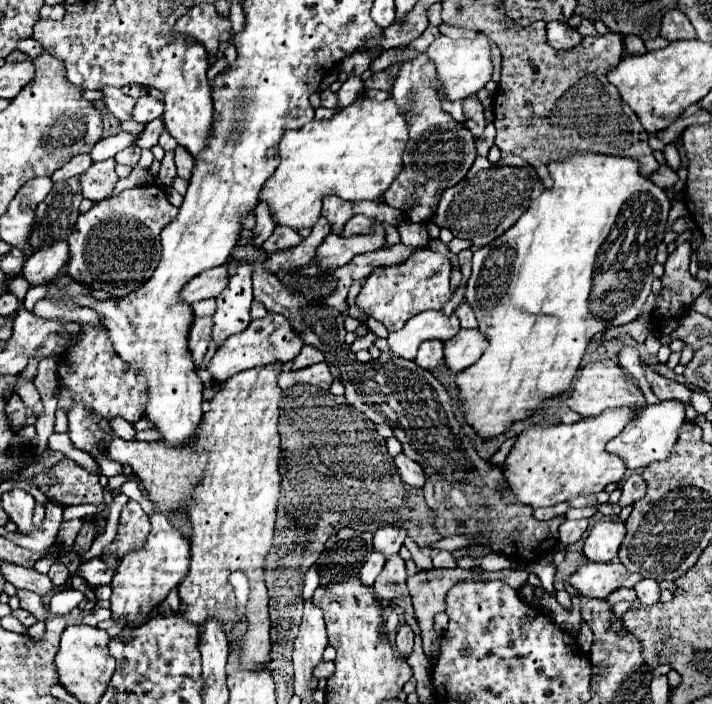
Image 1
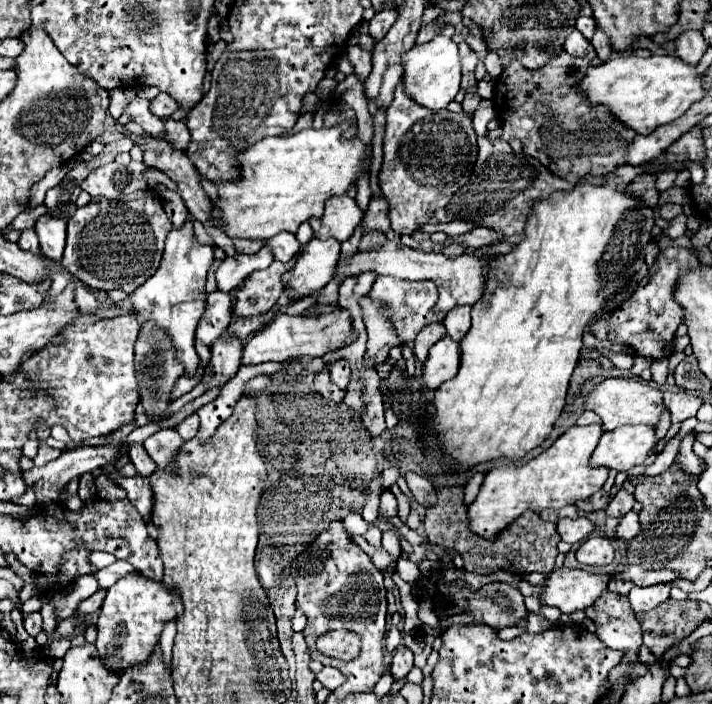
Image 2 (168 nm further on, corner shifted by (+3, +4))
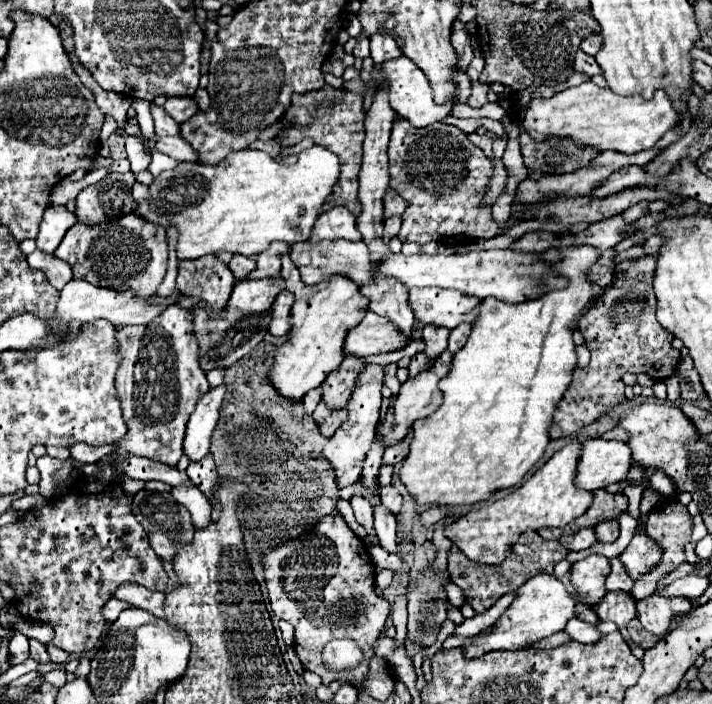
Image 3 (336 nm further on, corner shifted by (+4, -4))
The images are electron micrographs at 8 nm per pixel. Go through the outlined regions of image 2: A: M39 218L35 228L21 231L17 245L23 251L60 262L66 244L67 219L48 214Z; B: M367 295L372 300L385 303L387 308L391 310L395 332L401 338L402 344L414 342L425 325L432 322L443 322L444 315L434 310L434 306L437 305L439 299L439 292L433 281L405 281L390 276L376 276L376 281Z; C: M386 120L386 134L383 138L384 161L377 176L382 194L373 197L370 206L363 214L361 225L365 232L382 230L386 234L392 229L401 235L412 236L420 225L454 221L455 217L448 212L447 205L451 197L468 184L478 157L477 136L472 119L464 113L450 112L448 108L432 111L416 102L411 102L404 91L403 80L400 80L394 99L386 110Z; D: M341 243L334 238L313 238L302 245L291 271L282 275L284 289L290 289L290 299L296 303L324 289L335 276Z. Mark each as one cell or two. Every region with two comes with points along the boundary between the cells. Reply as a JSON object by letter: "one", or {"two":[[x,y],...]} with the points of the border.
{"A":{"two":[[35,228],[34,232],[44,256]]},"B":"one","C":{"two":[[382,194],[388,204],[388,220],[391,228]]},"D":"one"}

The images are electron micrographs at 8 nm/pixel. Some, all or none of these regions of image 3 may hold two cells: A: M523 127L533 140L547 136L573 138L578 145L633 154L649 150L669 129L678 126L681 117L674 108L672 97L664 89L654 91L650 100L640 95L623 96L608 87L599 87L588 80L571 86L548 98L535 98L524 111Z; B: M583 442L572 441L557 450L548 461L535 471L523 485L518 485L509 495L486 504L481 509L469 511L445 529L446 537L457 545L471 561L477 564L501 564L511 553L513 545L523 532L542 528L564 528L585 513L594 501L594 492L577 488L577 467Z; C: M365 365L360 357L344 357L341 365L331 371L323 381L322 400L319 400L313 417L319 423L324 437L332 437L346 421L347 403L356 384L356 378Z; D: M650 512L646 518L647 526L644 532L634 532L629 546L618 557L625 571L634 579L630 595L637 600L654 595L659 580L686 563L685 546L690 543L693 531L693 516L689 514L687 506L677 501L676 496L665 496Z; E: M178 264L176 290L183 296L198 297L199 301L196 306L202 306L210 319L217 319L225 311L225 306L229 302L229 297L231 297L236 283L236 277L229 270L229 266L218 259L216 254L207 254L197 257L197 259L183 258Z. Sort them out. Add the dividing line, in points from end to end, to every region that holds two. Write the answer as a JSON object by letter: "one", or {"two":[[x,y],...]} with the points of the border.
{"A":"one","B":"one","C":{"two":[[322,399],[332,408],[345,408]]},"D":{"two":[[644,532],[660,547],[661,556],[653,566],[634,580]]},"E":"one"}

